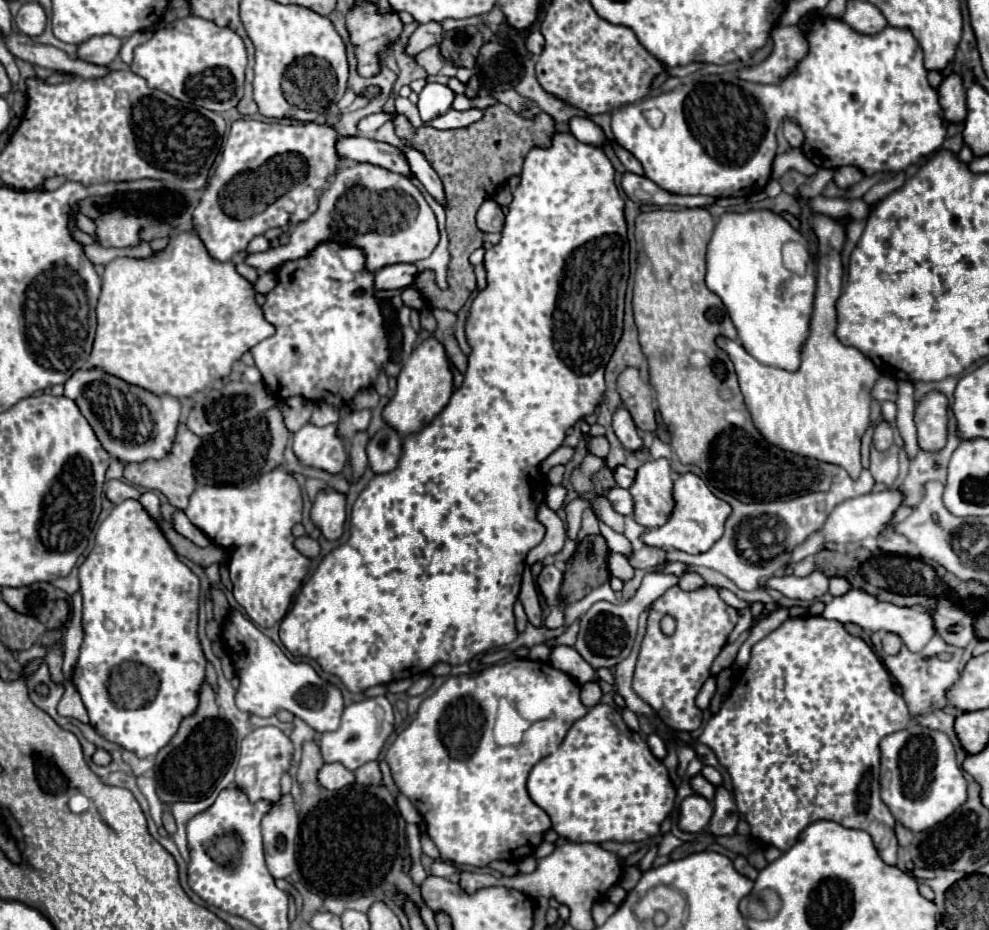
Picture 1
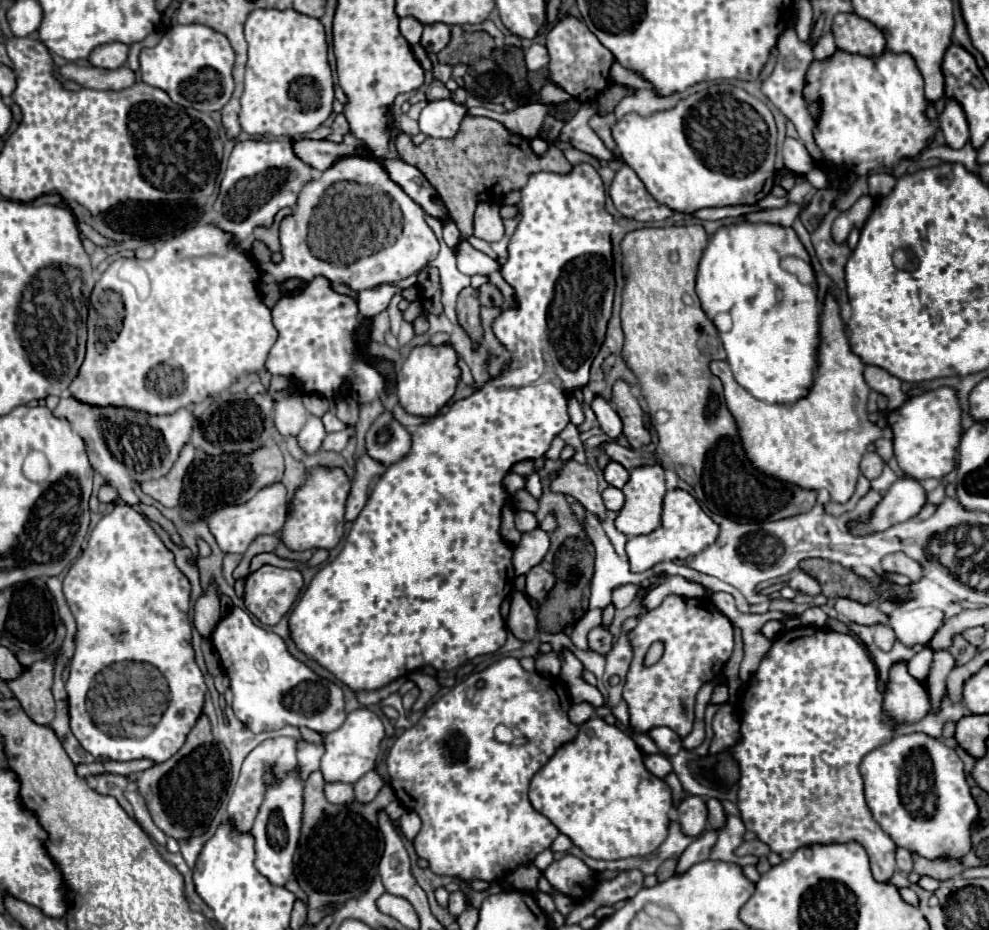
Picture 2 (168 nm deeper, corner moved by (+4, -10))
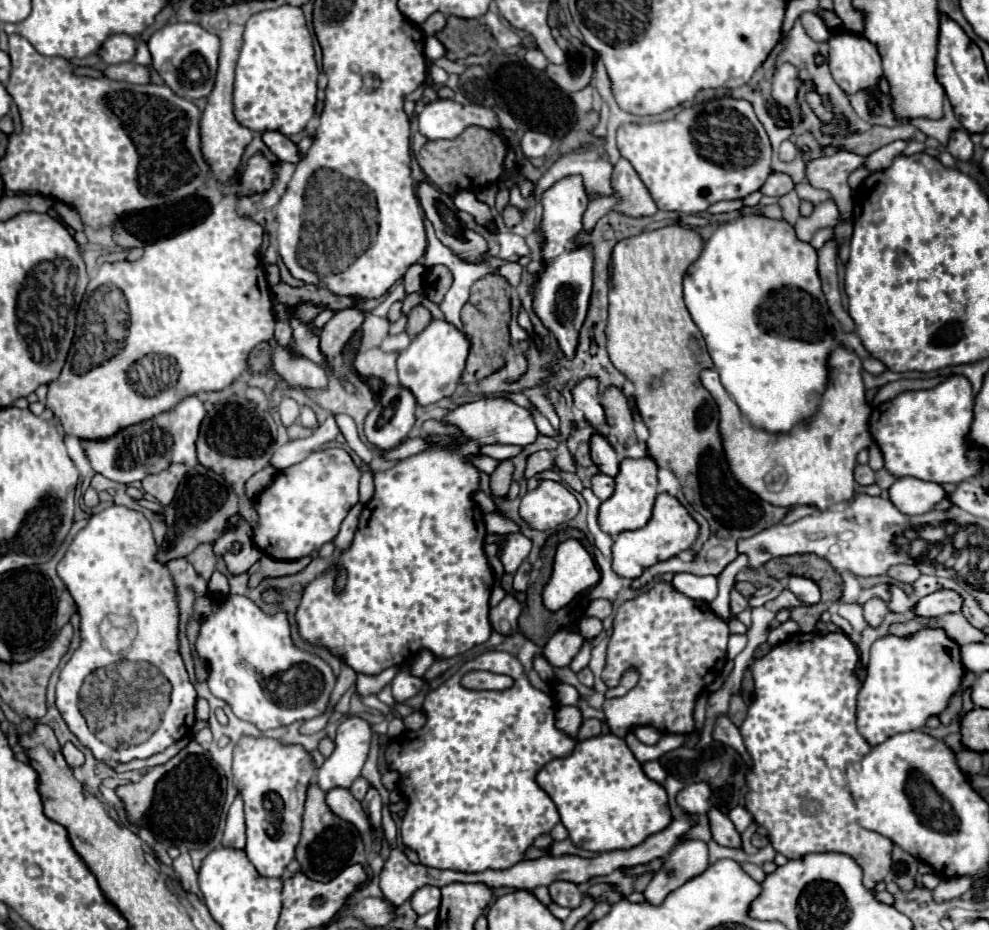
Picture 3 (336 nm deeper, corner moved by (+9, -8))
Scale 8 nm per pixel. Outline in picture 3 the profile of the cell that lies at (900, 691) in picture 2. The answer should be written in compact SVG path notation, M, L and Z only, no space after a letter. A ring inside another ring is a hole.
M926 627L912 635L884 635L870 647L866 679L858 691L856 727L866 743L880 745L888 737L922 729L932 715L940 715L964 677L960 647L944 629Z

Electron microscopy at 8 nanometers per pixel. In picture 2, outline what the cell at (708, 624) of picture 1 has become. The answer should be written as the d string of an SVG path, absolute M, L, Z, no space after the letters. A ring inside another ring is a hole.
M669 595L663 599L663 603L653 609L653 611L645 611L639 617L639 625L629 633L631 645L633 645L633 661L627 673L627 683L623 687L623 699L629 705L629 713L631 713L631 725L637 733L647 733L653 727L669 727L673 729L679 737L687 737L693 729L695 723L695 695L699 691L699 687L711 679L715 679L723 665L727 663L727 659L731 657L733 651L733 625L731 621L713 605L711 599L687 599L687 597L679 597L679 595ZM653 641L663 641L665 643L665 653L663 657L651 665L645 667L645 653L651 647Z

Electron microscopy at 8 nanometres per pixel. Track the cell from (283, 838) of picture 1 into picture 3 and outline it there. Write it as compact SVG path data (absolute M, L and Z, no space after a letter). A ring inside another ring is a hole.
M242 737L234 747L232 775L234 775L234 787L244 801L244 815L246 815L246 849L244 851L260 875L282 877L286 865L294 857L294 849L300 839L306 789L314 783L314 777L316 777L314 759L298 743L286 745L280 739L270 739L270 737Z

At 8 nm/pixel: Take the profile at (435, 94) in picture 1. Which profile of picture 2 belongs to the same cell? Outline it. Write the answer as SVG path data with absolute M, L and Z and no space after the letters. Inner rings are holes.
M451 99L429 101L419 115L419 129L427 137L455 137L467 109Z

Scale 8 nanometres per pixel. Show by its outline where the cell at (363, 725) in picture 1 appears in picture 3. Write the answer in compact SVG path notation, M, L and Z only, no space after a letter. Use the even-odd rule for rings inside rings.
M348 717L338 727L336 749L332 757L328 757L318 769L318 787L322 791L330 791L334 787L350 789L354 779L360 777L370 749L370 739L370 725L360 717Z

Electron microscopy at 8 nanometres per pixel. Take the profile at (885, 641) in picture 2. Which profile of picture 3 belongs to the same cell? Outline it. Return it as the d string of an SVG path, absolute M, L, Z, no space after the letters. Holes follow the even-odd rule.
M872 597L872 599L868 599L864 603L864 619L872 627L878 627L886 613L888 613L888 605L882 599L878 599L878 597Z

